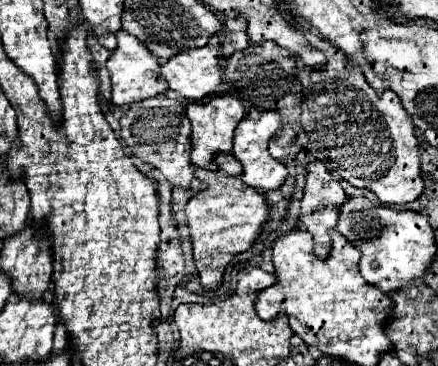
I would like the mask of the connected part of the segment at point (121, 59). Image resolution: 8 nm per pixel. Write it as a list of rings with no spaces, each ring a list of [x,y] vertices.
[[[117,32],[117,48],[113,50],[111,58],[107,60],[107,68],[111,72],[111,82],[113,82],[113,106],[125,106],[125,104],[135,104],[153,96],[161,96],[167,92],[167,82],[161,78],[161,64],[159,60],[139,42],[139,38],[127,34],[127,32]]]

